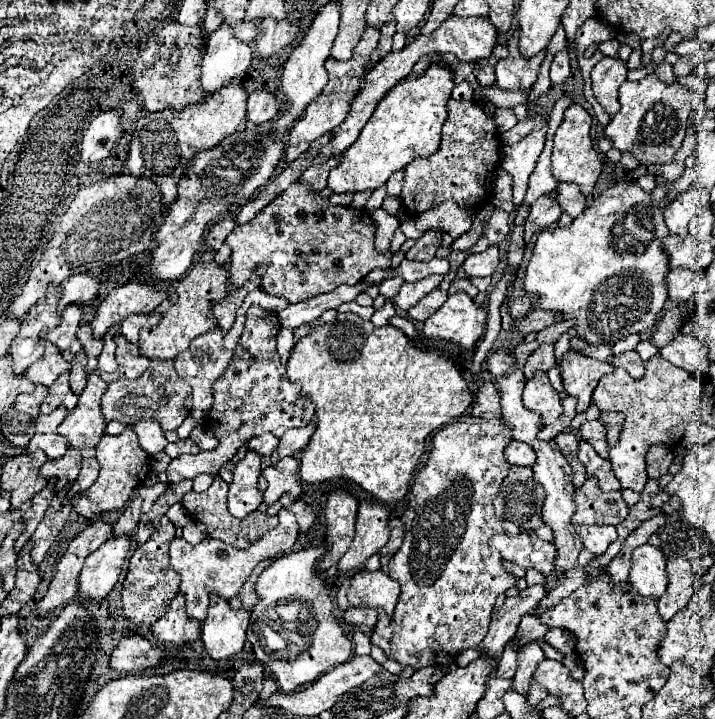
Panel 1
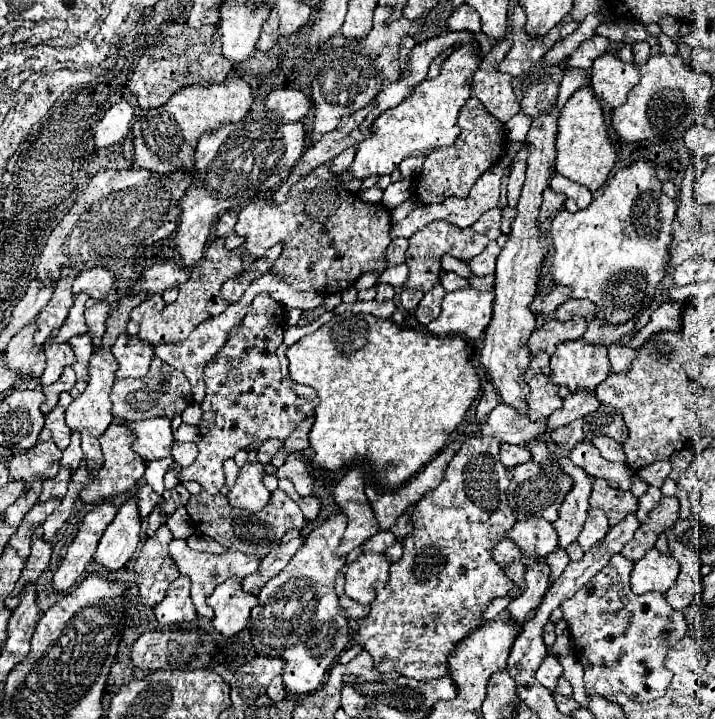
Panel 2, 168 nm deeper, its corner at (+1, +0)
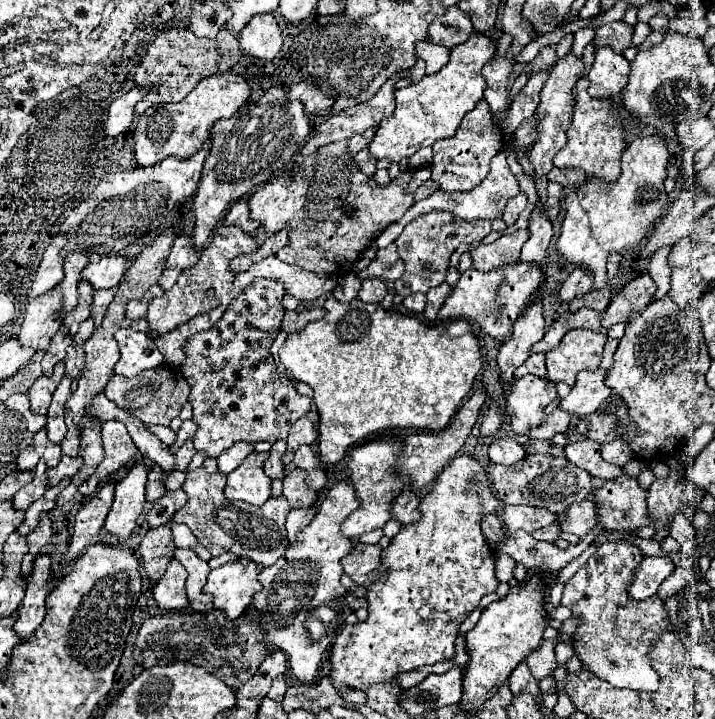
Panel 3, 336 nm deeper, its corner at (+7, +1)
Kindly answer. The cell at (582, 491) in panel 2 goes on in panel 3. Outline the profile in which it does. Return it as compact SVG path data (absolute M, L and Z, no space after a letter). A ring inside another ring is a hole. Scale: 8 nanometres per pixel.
M549 525L549 527L545 527L545 529L533 533L535 539L539 539L539 541L549 541L549 543L553 543L555 539L559 539L559 535L561 535L559 525Z

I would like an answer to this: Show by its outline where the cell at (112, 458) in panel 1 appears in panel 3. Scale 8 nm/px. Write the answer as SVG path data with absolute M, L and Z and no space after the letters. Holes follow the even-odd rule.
M105 421L101 425L103 435L103 447L105 447L105 459L95 469L95 473L79 487L81 495L91 495L99 489L99 483L105 481L109 475L123 469L129 461L139 459L139 451L129 439L129 433L125 431L125 425L121 421Z

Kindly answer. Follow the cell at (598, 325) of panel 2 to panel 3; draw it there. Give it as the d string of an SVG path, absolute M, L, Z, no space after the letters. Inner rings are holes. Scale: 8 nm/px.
M647 273L637 275L613 297L609 307L601 313L601 327L609 329L613 323L629 323L633 315L639 315L643 307L651 303L655 291L657 285Z

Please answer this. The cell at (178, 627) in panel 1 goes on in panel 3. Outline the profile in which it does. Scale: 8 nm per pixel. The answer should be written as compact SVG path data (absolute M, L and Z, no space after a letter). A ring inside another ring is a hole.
M173 559L167 565L163 579L153 589L155 601L163 611L179 611L187 607L189 601L185 595L185 579L187 579L187 571L183 569L181 563Z

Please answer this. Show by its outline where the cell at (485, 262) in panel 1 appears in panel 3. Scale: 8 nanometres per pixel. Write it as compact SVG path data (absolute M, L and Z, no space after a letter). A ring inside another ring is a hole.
M519 229L513 235L503 235L491 245L477 245L471 249L473 267L479 271L493 271L503 265L511 265L519 261L519 253L523 243L529 239L527 229Z

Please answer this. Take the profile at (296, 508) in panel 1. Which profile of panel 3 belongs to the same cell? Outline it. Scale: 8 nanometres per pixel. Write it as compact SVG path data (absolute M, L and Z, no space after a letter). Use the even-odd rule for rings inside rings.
M291 471L287 477L283 477L283 495L291 503L291 507L309 507L315 505L319 495L305 487L305 471Z

